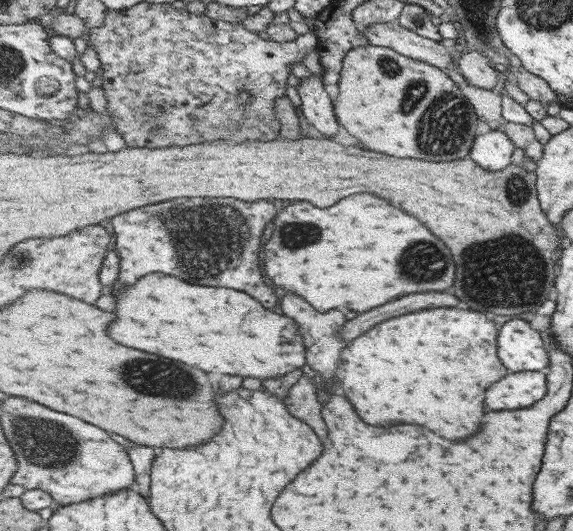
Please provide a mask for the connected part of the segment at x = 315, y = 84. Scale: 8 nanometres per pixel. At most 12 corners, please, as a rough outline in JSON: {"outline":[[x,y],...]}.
{"outline":[[323,75],[300,79],[302,113],[325,136],[339,132]]}

